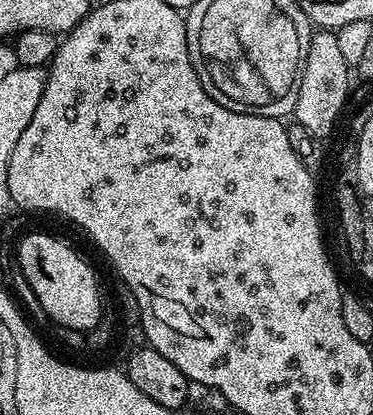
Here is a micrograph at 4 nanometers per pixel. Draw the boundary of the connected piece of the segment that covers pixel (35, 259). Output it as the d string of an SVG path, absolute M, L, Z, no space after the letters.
M34 232L19 242L18 264L35 302L59 329L87 332L101 322L104 302L98 293L98 280L76 249L46 232Z

